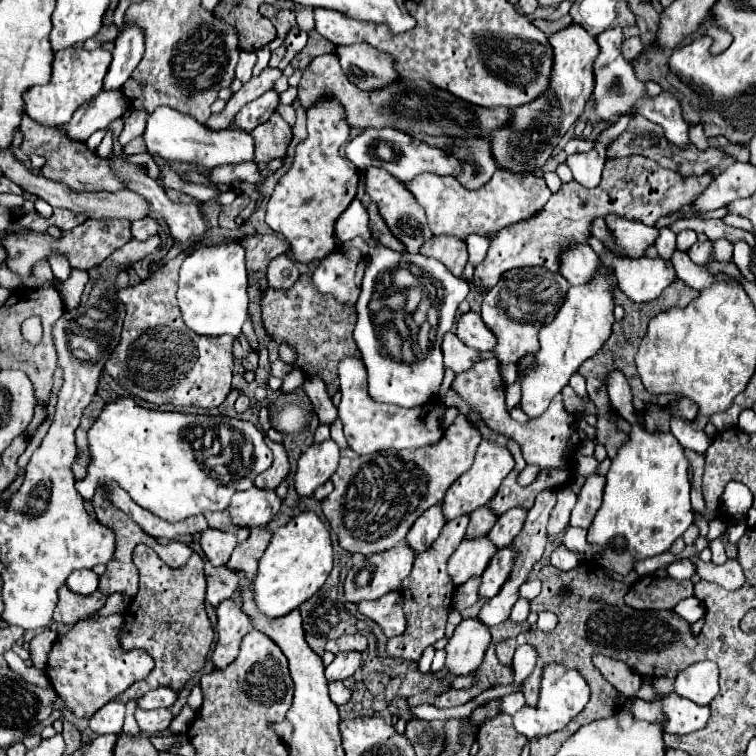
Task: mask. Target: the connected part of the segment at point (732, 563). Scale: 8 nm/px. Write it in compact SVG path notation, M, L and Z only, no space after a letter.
M692 554L690 556L696 572L700 574L700 578L710 580L710 582L718 582L720 586L724 586L726 590L736 590L744 584L744 574L742 574L742 566L738 560L728 560L722 566L716 564L706 564L700 560L700 554Z

